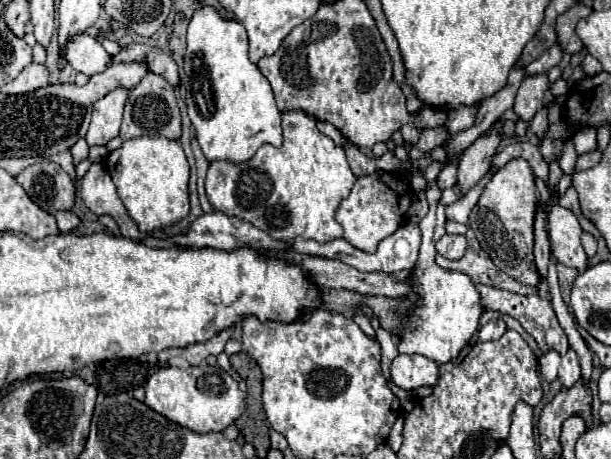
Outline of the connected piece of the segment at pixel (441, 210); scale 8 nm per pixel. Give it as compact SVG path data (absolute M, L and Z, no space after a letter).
M433 160L425 170L425 178L427 178L425 194L429 202L429 212L419 222L419 228L423 232L423 244L419 250L417 268L411 274L413 294L417 296L419 304L403 316L404 327L398 344L399 353L419 354L435 360L437 364L445 364L461 352L461 348L475 336L477 320L483 312L473 280L463 272L449 272L435 264L435 254L437 254L435 244L445 234L445 206L439 202L441 188L437 186L437 176L445 164L447 162Z

